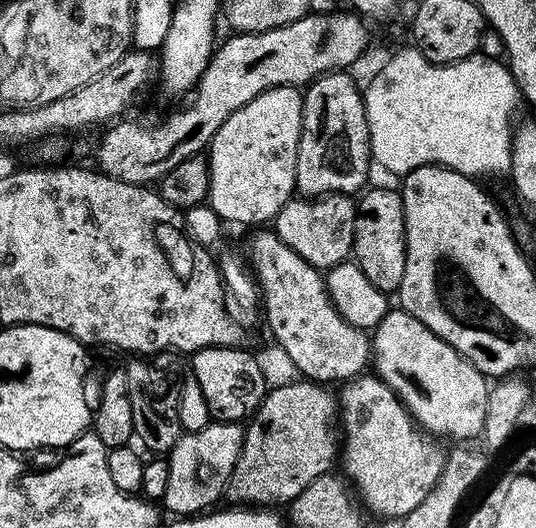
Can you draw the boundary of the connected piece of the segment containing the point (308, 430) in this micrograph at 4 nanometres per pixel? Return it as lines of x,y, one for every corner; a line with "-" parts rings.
301,380
292,385
279,386
277,389
269,391
252,413
244,428
244,441
242,442
242,450
238,454
238,462
234,466
234,470
228,479
226,489
227,499
232,499
236,506
272,506
268,504
284,504
291,505
292,501
298,498
298,494
302,494
302,490
306,490
306,486
310,486
310,482
314,482
314,478
325,475
329,471
328,466
332,462
332,416
334,420
334,396
327,392
325,385
320,382
311,382

